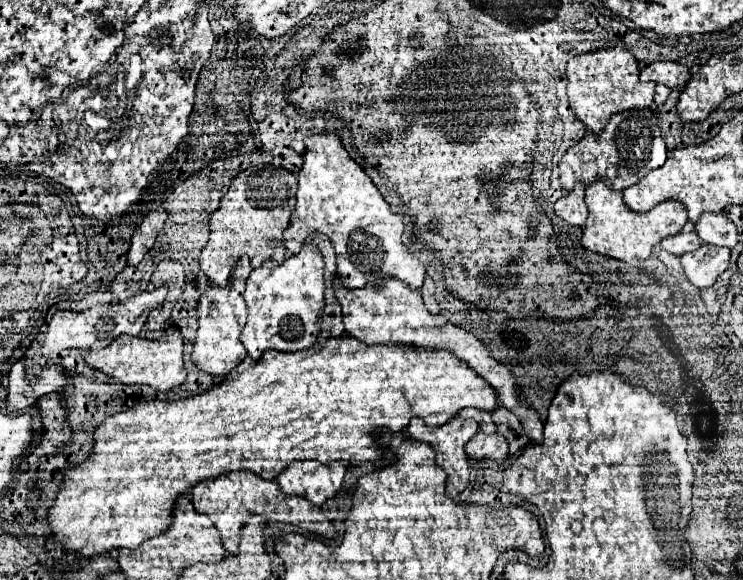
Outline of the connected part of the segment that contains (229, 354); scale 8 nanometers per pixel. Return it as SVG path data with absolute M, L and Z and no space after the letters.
M243 255L237 261L237 265L233 267L229 283L225 287L209 285L205 289L205 293L201 295L201 299L197 301L199 329L197 329L197 337L193 343L191 359L201 371L223 377L223 375L231 373L247 357L247 351L239 339L239 333L243 331L243 327L247 323L247 305L243 299L243 291L245 291L245 281L247 281L249 273L251 273L251 261L247 255Z

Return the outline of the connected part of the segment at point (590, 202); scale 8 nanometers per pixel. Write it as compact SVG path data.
M591 183L585 189L585 203L589 207L589 217L583 225L583 237L581 245L585 249L591 249L595 253L621 259L627 265L639 265L643 259L647 259L653 251L653 247L669 235L675 235L683 229L687 223L685 205L667 199L665 203L657 203L649 213L637 213L629 211L629 207L623 201L621 191L613 191L605 187L605 183Z

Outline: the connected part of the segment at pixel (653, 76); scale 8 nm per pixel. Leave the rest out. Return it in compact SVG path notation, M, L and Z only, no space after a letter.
M655 61L641 71L639 79L663 83L671 89L683 89L685 83L691 79L691 73L685 65L681 65L677 61Z

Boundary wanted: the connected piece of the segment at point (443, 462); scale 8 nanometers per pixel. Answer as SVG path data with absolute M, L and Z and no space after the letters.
M451 417L445 425L441 427L427 427L427 425L409 425L407 431L413 439L417 441L425 441L429 445L433 445L433 449L437 451L435 463L447 473L447 493L455 499L469 483L469 457L465 455L465 445L467 441L477 433L477 421L465 421L461 417Z

